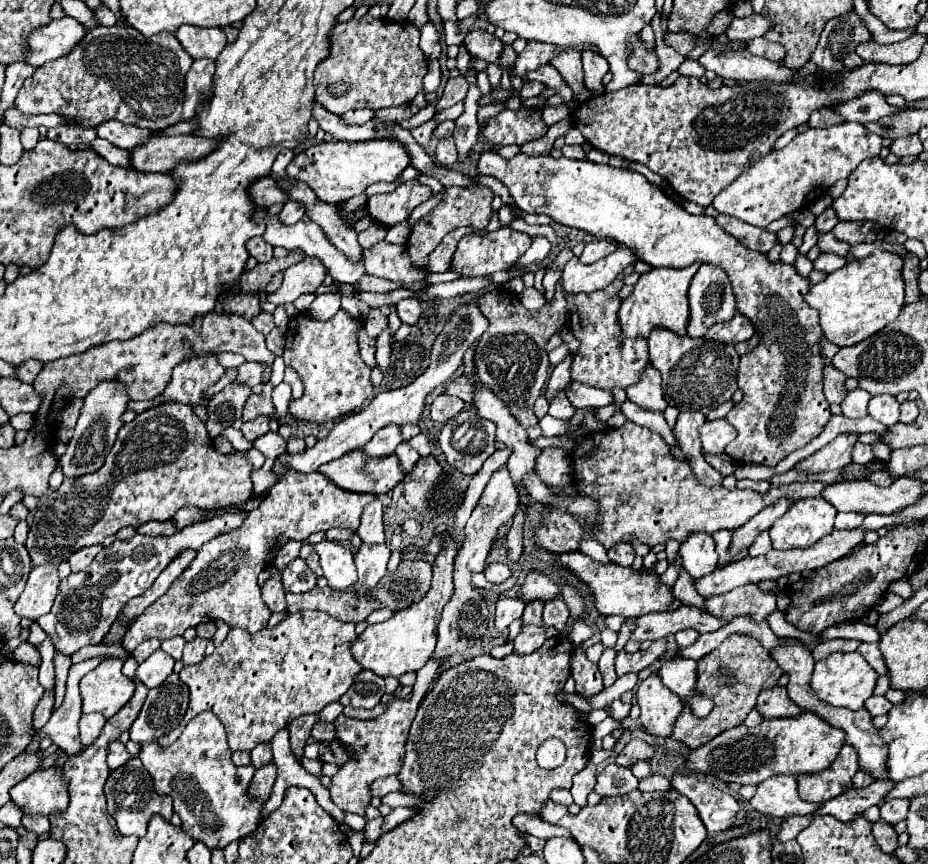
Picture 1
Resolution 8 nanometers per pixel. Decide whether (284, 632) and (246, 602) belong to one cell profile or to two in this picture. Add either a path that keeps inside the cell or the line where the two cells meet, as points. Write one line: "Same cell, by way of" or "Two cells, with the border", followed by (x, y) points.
Two cells, with the border (231, 628), (241, 628), (242, 630), (248, 631), (252, 634), (258, 633), (259, 631), (265, 630), (267, 628)

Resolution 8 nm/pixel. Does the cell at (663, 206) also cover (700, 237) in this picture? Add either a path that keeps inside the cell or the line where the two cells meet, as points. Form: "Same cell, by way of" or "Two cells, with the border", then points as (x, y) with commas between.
Same cell, by way of (687, 227)

